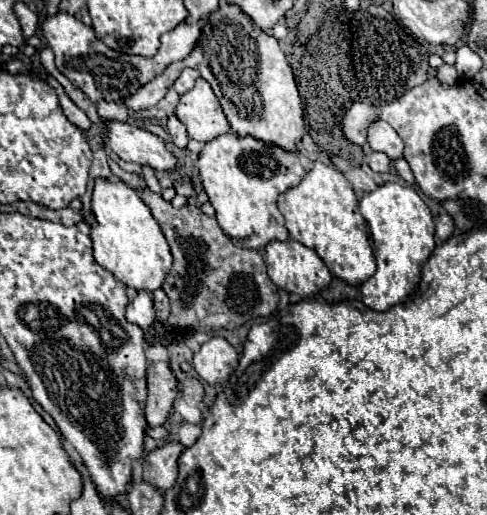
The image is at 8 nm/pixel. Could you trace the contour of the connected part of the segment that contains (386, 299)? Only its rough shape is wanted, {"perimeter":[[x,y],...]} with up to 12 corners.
{"perimeter":[[384,183],[360,213],[378,263],[362,303],[388,311],[418,289],[436,247],[412,187]]}

